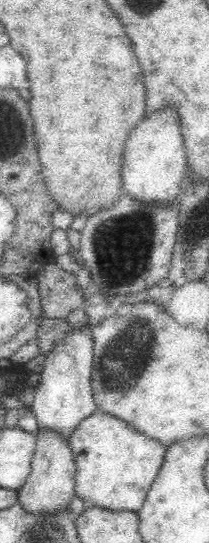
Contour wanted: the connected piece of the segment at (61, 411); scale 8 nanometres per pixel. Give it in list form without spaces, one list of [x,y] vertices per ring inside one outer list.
[[[88,316],[84,323],[72,327],[60,341],[54,343],[54,347],[46,352],[46,361],[40,371],[38,386],[35,387],[34,400],[31,403],[32,410],[36,414],[37,428],[54,428],[68,438],[80,420],[98,410],[91,386],[94,327]]]

